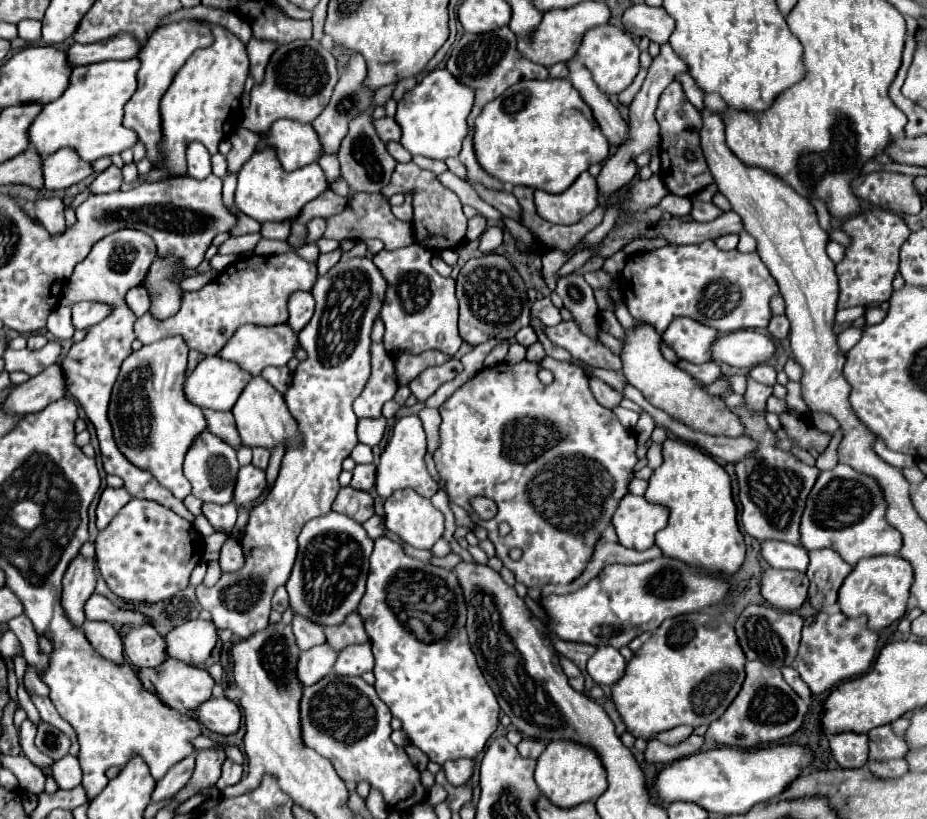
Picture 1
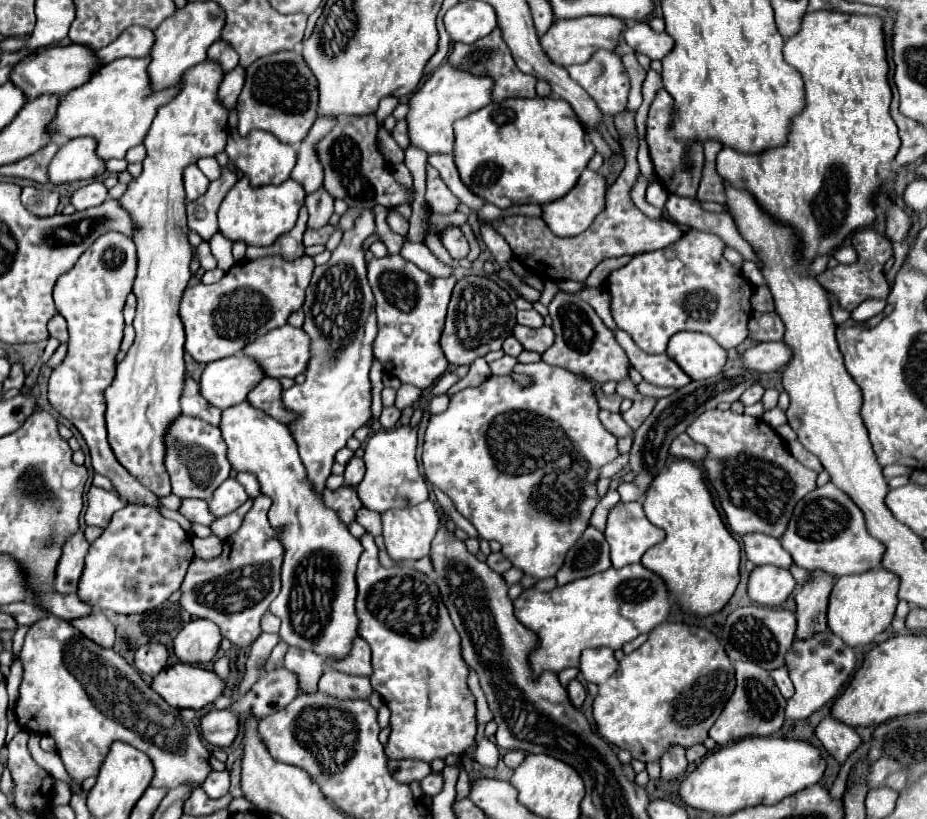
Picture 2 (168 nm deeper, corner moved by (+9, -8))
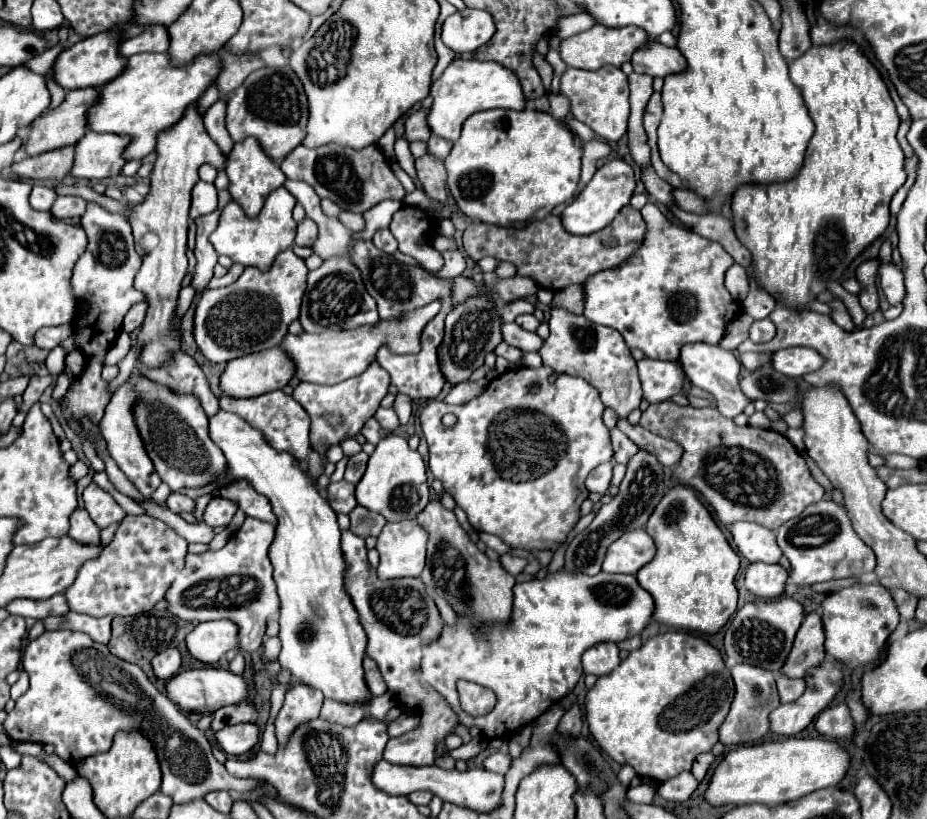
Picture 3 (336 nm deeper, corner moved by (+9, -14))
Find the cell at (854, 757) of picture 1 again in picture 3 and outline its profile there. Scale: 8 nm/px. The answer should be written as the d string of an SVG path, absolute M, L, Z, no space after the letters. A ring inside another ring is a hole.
M847 704L825 708L815 722L815 728L821 736L829 740L851 740L853 736L853 718Z

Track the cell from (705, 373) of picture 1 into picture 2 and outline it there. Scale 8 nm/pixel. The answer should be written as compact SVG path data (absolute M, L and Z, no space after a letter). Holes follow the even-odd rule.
M615 330L617 342L625 348L631 366L653 386L673 386L683 388L691 378L673 362L667 354L647 354L635 346L631 336L623 330Z

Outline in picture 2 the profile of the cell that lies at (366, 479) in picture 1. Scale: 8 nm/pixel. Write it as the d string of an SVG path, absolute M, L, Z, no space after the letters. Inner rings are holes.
M353 456L353 458L347 462L347 466L345 466L345 484L357 486L357 484L363 480L363 474L365 474L363 458Z

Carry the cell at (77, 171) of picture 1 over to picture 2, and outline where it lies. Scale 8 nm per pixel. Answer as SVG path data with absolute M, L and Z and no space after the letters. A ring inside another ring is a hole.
M81 136L63 144L49 164L49 180L55 184L89 180L107 172L105 160L97 156L97 140Z

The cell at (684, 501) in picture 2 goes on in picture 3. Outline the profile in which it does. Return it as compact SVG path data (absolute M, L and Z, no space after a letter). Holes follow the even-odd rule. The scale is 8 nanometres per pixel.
M675 484L655 506L645 524L647 534L657 544L655 558L637 572L639 584L653 596L653 618L665 626L715 634L737 610L735 574L739 556L725 540L693 488Z

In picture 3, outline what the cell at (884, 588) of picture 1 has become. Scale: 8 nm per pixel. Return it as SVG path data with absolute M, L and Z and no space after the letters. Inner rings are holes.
M853 584L829 594L821 604L821 618L825 626L825 650L839 662L869 664L879 658L887 638L899 624L899 612L893 596L881 584Z

